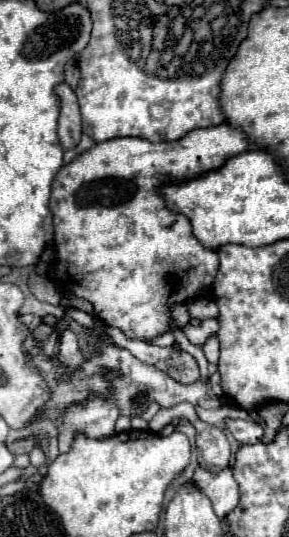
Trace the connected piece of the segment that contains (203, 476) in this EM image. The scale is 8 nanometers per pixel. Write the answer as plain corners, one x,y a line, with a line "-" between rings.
204,467
194,471
194,485
212,501
214,513
222,519
238,505
238,485
232,477
230,469
212,473

